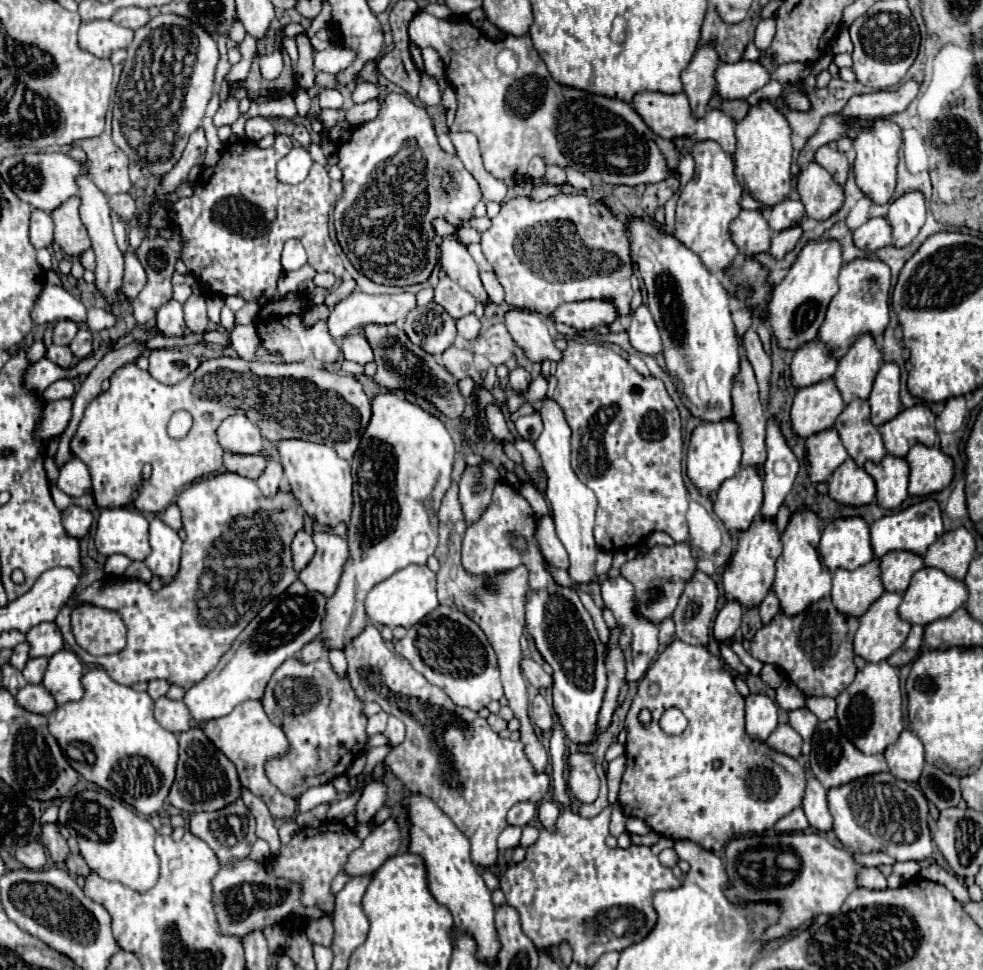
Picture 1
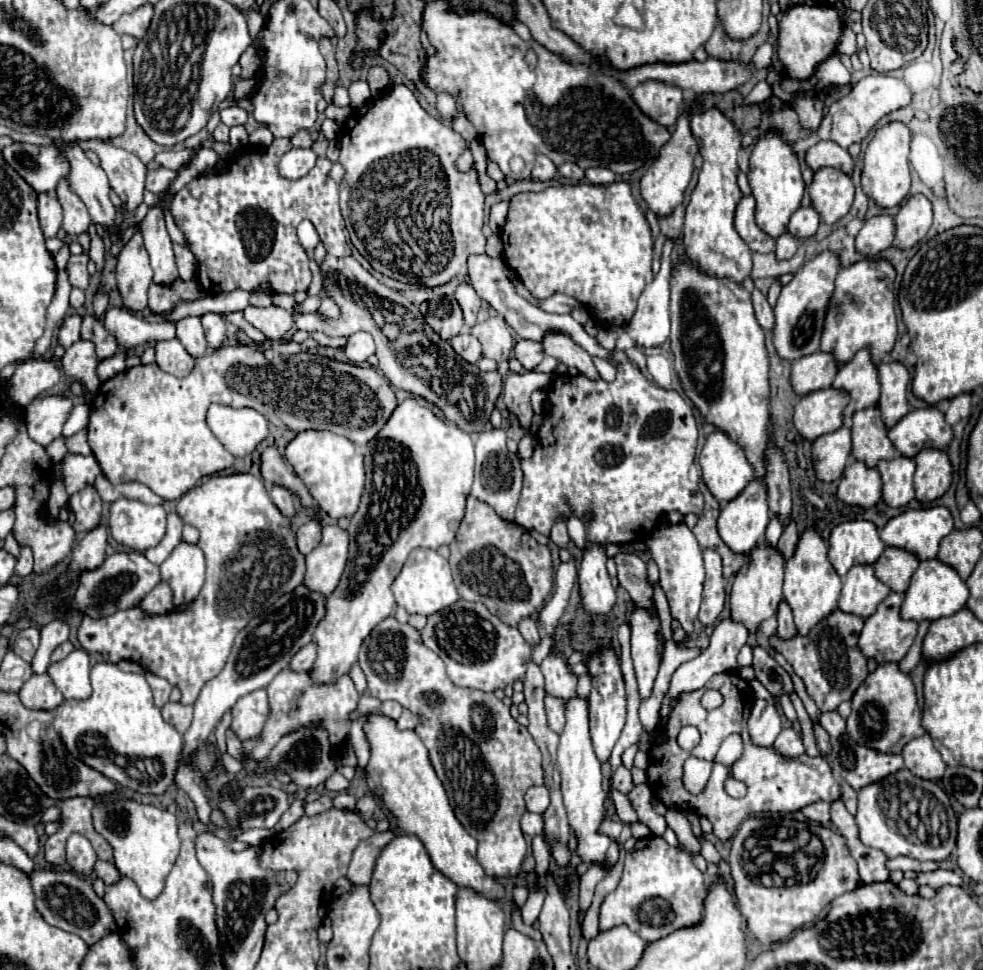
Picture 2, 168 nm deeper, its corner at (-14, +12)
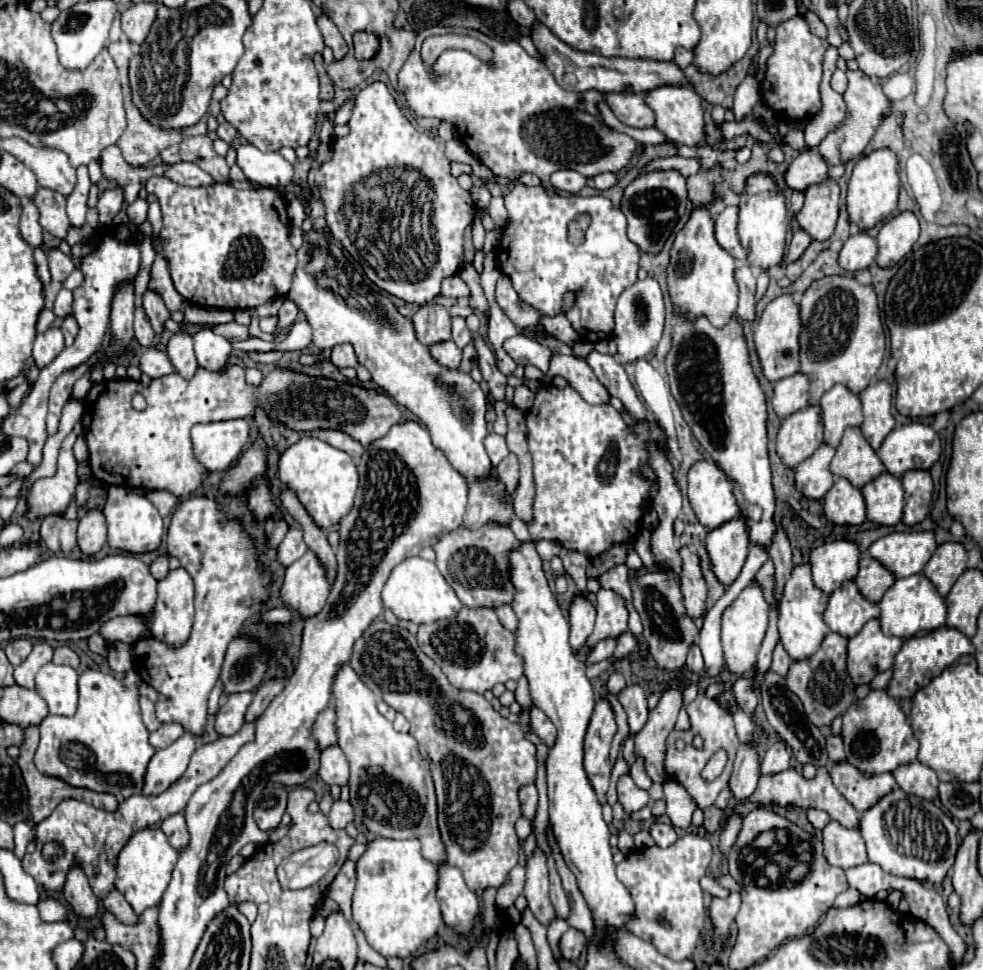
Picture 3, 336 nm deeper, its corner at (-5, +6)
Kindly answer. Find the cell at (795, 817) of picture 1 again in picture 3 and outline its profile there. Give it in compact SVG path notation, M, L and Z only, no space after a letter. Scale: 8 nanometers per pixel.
M809 808L807 810L807 820L813 824L815 830L821 830L829 822L829 814L823 812L823 810L817 810L817 808Z

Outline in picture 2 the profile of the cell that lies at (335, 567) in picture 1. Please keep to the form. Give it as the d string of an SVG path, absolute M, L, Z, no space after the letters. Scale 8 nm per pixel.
M324 526L320 544L306 556L304 586L330 596L338 586L348 560L348 536L340 526Z

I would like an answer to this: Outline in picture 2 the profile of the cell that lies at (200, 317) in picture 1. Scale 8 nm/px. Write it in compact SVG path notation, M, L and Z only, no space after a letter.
M208 312L208 314L202 316L202 326L204 326L204 332L206 332L208 348L218 350L226 340L226 324L224 324L224 320L218 314Z

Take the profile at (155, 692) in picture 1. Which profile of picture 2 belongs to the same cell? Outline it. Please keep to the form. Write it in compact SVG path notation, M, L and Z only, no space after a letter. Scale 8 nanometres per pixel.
M150 672L146 674L146 678L148 678L148 684L150 684L150 688L152 688L156 708L162 708L162 706L168 702L168 696L170 696L172 684L170 684L168 680L164 680L164 678L158 678L158 676L150 674Z

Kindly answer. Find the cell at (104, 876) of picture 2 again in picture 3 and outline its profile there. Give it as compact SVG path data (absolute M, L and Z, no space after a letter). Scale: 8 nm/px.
M115 888L115 890L111 890L105 898L103 898L103 904L105 904L105 908L109 908L121 922L137 922L137 916L135 916L135 912L133 912L133 908L127 904L127 900L123 898L123 894Z

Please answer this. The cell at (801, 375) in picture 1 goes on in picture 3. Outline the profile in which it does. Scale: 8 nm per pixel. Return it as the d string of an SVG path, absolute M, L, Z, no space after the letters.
M797 372L789 378L781 378L775 382L775 396L773 408L779 418L787 418L793 412L809 406L809 388L811 382L805 374Z

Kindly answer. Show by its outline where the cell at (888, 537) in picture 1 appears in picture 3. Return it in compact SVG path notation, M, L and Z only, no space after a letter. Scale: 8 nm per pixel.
M891 532L869 546L869 556L889 568L895 578L919 574L937 548L935 534L923 532Z

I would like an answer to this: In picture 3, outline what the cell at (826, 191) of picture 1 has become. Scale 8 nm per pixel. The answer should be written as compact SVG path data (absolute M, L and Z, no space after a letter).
M825 180L805 190L805 204L797 214L797 222L813 240L827 240L839 216L839 186L835 180Z

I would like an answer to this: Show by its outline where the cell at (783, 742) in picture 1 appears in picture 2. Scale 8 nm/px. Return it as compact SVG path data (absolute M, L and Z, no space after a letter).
M784 728L774 742L774 750L786 758L796 758L804 754L804 744L800 734L794 728Z

